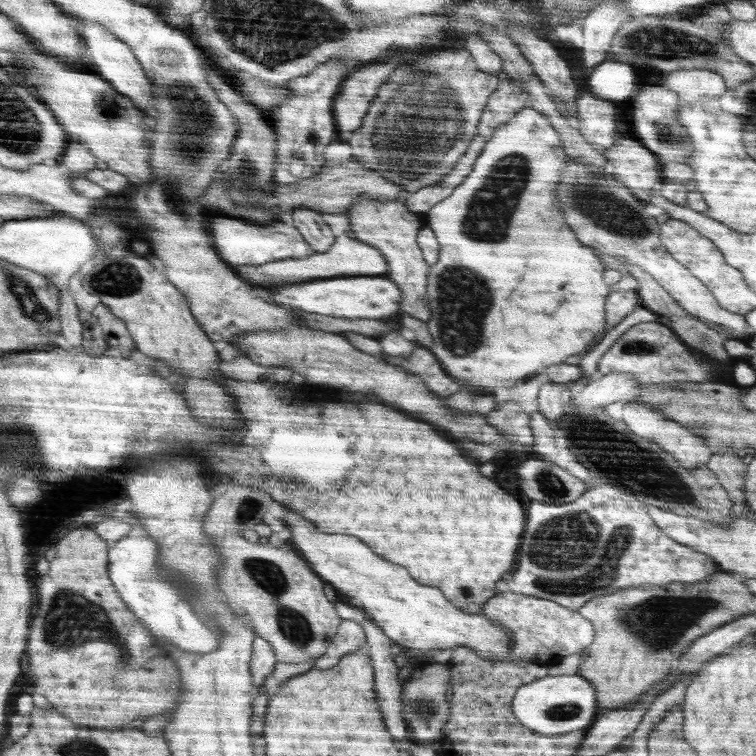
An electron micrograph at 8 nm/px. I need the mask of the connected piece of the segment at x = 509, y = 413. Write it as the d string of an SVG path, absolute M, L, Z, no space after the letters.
M507 401L497 409L485 414L486 422L498 432L506 434L506 439L520 446L533 446L534 436L530 428L530 416L514 401Z

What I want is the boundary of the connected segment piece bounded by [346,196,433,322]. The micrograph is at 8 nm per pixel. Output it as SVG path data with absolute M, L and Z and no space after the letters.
M361 196L349 208L346 213L350 218L350 231L356 239L370 243L382 251L388 263L385 275L402 290L402 313L424 322L430 320L433 314L428 302L430 266L425 262L420 244L417 243L418 234L426 224L425 215L410 211L410 207L407 207L403 198L381 202L381 200Z

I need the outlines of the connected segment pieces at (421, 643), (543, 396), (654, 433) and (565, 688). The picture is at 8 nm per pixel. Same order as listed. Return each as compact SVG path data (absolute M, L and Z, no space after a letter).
M290 508L286 509L284 524L290 528L292 541L306 562L310 562L336 591L359 600L386 637L404 648L413 649L416 658L420 659L429 651L466 646L486 660L514 660L511 658L510 632L492 624L481 613L468 613L454 606L440 590L414 582L404 566L382 560L358 538L326 534L316 523Z
M549 382L541 386L536 398L539 402L539 411L554 427L554 424L564 416L564 410L571 406L570 389L567 384Z
M640 406L640 426L634 428L634 434L649 442L656 442L658 447L671 454L682 467L692 469L705 466L712 456L702 436L666 418L652 406Z
M549 676L521 686L514 697L512 708L518 721L530 730L543 735L572 733L588 726L596 714L597 689L588 679L572 676Z

